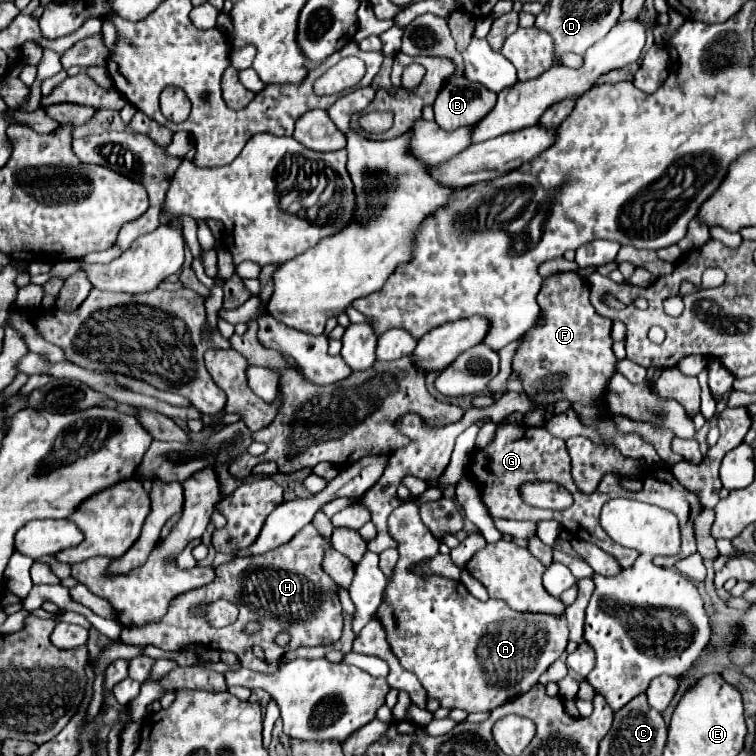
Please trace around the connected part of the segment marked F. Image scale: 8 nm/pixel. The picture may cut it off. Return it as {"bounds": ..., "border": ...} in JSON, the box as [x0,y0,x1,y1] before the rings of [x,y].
{"bounds":[511,272,671,470],"border":[[[575,272],[553,274],[543,280],[543,286],[537,294],[537,302],[543,312],[543,324],[533,326],[523,336],[519,336],[521,344],[511,362],[511,368],[517,372],[517,378],[523,386],[523,394],[535,404],[533,410],[525,412],[523,422],[529,426],[543,426],[545,408],[555,400],[567,400],[577,412],[581,424],[595,428],[603,444],[615,446],[623,456],[645,460],[649,468],[667,466],[667,470],[671,470],[671,466],[659,458],[655,448],[643,440],[641,434],[621,432],[607,410],[607,382],[617,370],[617,358],[611,350],[611,320],[595,312],[589,302],[589,294],[589,282]]]}

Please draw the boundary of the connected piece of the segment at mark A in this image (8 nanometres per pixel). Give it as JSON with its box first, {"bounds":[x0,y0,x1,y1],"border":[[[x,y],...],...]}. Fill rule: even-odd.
{"bounds":[377,502,569,712],"border":[[[403,502],[391,512],[389,534],[397,542],[399,560],[383,590],[383,602],[377,610],[377,618],[387,632],[387,642],[399,664],[419,678],[421,686],[427,690],[427,698],[437,698],[441,708],[491,712],[517,694],[527,692],[539,680],[539,676],[563,654],[569,636],[565,616],[549,618],[547,614],[519,614],[495,598],[489,598],[487,602],[477,600],[457,580],[435,574],[417,574],[413,570],[413,566],[433,558],[439,552],[439,540],[425,528],[419,518],[419,508],[413,502]]]}

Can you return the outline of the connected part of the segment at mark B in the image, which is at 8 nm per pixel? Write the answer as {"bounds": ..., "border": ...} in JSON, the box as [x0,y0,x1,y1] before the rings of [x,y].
{"bounds":[433,76,497,130],"border":[[[463,76],[453,78],[439,94],[433,104],[435,122],[443,130],[455,130],[479,122],[493,106],[497,94],[485,86],[467,82]]]}

